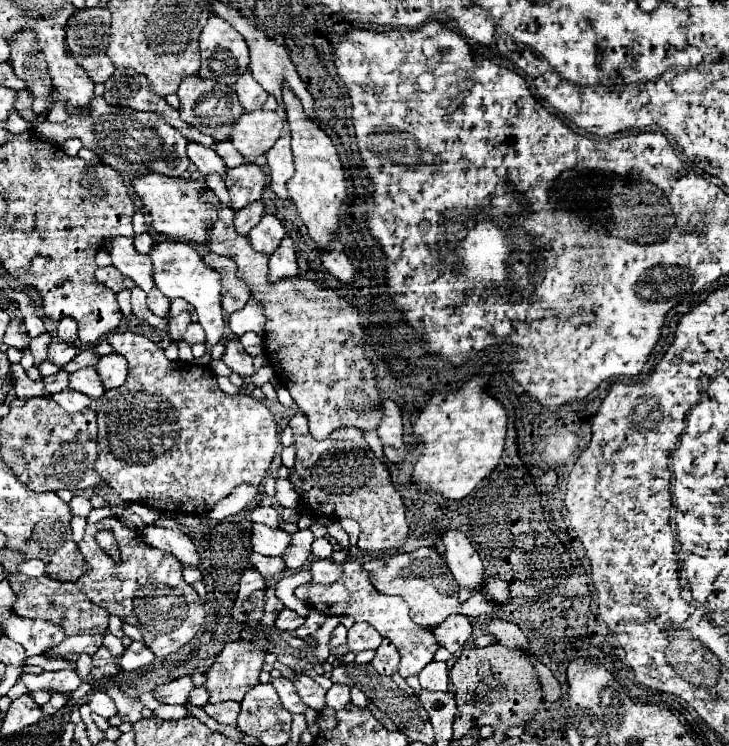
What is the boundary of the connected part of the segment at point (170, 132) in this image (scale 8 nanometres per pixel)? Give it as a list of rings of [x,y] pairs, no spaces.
[[[94,98],[92,108],[84,112],[76,112],[68,116],[66,122],[62,124],[52,124],[52,122],[42,122],[38,126],[36,134],[44,142],[54,142],[62,144],[68,138],[78,138],[86,148],[90,148],[104,164],[112,166],[118,172],[124,174],[148,174],[148,172],[158,172],[166,176],[182,176],[190,164],[186,158],[186,146],[188,140],[178,134],[164,118],[158,118],[158,114],[146,114],[146,112],[132,112],[130,122],[130,110],[114,108],[108,106],[104,98]]]

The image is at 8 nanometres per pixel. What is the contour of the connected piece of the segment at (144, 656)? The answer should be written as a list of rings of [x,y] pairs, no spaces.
[[[134,640],[134,642],[126,648],[124,656],[120,658],[120,666],[122,666],[124,670],[136,670],[136,668],[140,668],[140,666],[146,666],[152,658],[154,658],[154,654],[150,654],[150,650],[146,650],[146,644]]]

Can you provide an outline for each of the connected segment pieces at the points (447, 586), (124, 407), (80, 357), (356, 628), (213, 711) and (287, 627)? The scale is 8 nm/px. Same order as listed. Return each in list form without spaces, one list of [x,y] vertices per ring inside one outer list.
[[[420,548],[408,554],[394,554],[376,558],[364,564],[364,568],[372,574],[372,582],[378,592],[386,592],[387,595],[398,595],[404,598],[410,608],[411,619],[418,626],[436,626],[442,624],[450,614],[464,614],[468,618],[476,618],[480,614],[490,614],[494,610],[494,604],[484,600],[482,594],[474,594],[468,602],[458,602],[458,584],[448,574],[446,560],[434,550],[434,548]]]
[[[114,332],[106,338],[106,342],[114,348],[116,354],[120,354],[128,360],[128,378],[120,388],[106,390],[102,394],[102,398],[94,400],[94,410],[96,410],[96,416],[98,416],[98,460],[96,460],[94,470],[102,476],[102,480],[106,480],[122,496],[122,500],[140,502],[144,506],[164,510],[164,512],[200,516],[206,510],[210,510],[216,502],[226,498],[236,486],[240,486],[244,482],[258,486],[264,480],[264,476],[270,468],[270,462],[276,454],[276,446],[278,446],[278,426],[276,426],[276,420],[274,420],[268,406],[264,406],[260,400],[252,398],[250,394],[236,394],[236,396],[224,394],[218,386],[216,374],[208,366],[200,366],[200,364],[194,364],[194,362],[182,362],[182,360],[170,362],[164,356],[164,350],[160,346],[156,346],[152,340],[148,340],[144,336],[138,336],[134,332]]]
[[[82,350],[76,354],[76,358],[72,362],[68,362],[64,366],[66,372],[76,372],[78,368],[84,368],[84,366],[94,366],[98,362],[98,356],[94,356],[92,350]]]
[[[356,622],[347,631],[347,644],[354,654],[362,650],[376,650],[380,642],[382,642],[382,636],[378,634],[378,630],[374,630],[366,622]]]
[[[220,702],[220,704],[204,704],[204,712],[208,716],[212,716],[218,724],[224,726],[236,726],[236,718],[240,712],[240,704],[238,702]]]
[[[284,608],[278,616],[276,616],[276,622],[274,622],[274,626],[276,628],[280,628],[282,632],[294,632],[298,626],[302,626],[304,624],[304,618],[300,618],[296,612],[292,612],[292,610],[288,610],[288,608]]]

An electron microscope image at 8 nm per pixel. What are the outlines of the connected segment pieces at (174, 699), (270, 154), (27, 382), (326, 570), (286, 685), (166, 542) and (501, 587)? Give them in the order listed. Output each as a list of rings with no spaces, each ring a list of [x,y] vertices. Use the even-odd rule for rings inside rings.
[[[182,676],[164,686],[158,686],[156,690],[152,690],[152,694],[162,704],[186,704],[188,692],[192,688],[194,688],[194,684],[192,684],[190,676]]]
[[[282,136],[268,152],[266,152],[266,166],[270,176],[270,188],[282,200],[288,198],[286,182],[294,174],[294,162],[291,150],[291,136]]]
[[[20,364],[12,366],[12,374],[16,380],[14,390],[16,390],[18,398],[40,398],[40,396],[44,396],[44,382],[32,382]]]
[[[314,560],[310,564],[310,574],[314,584],[330,584],[342,576],[342,566],[332,560]]]
[[[276,678],[276,680],[272,680],[272,684],[274,684],[274,688],[276,688],[276,692],[278,692],[280,700],[282,700],[282,706],[288,712],[292,712],[292,714],[304,714],[306,712],[308,706],[300,700],[300,696],[298,696],[294,684],[290,684],[290,680]]]
[[[148,526],[142,530],[144,542],[148,542],[154,548],[172,552],[182,564],[192,564],[198,566],[200,556],[196,552],[194,542],[190,540],[190,536],[182,534],[180,530],[168,530],[168,528],[160,528],[160,526]]]
[[[490,580],[486,582],[486,586],[482,588],[482,594],[498,604],[506,604],[508,602],[508,582],[502,580]]]

